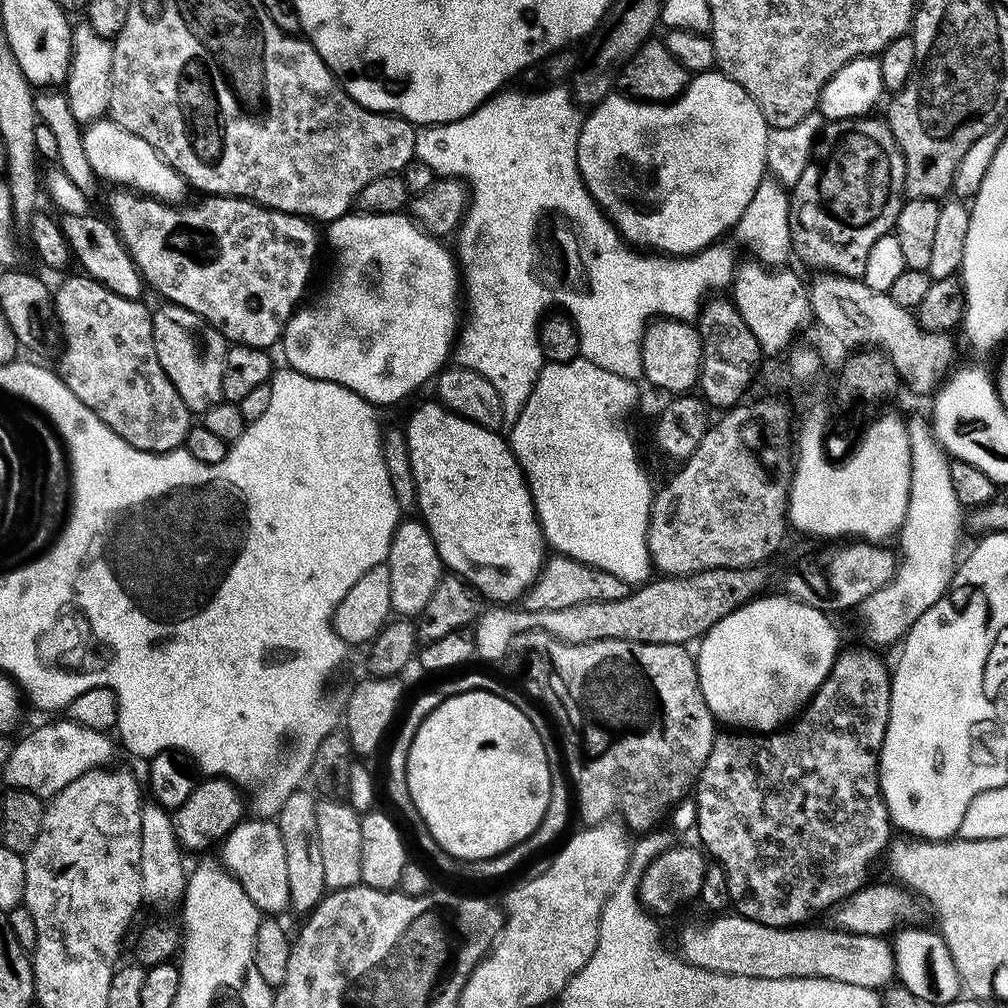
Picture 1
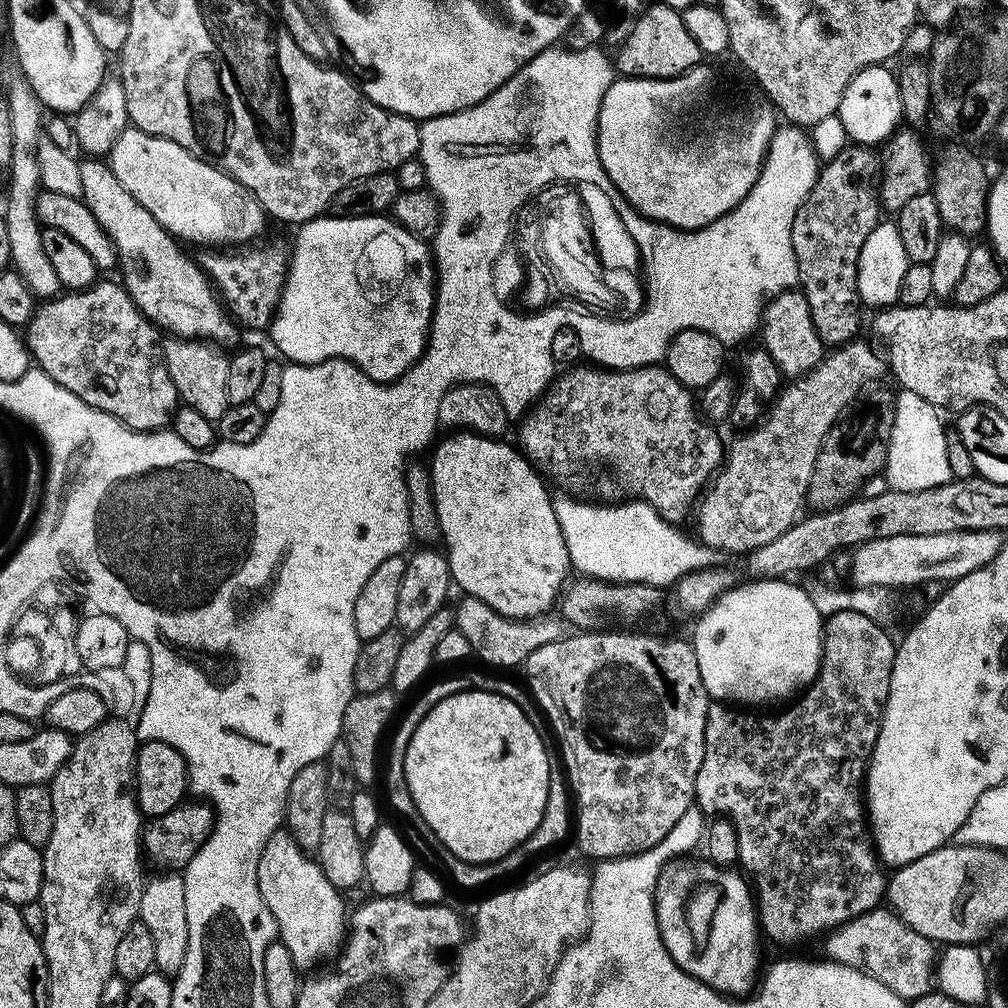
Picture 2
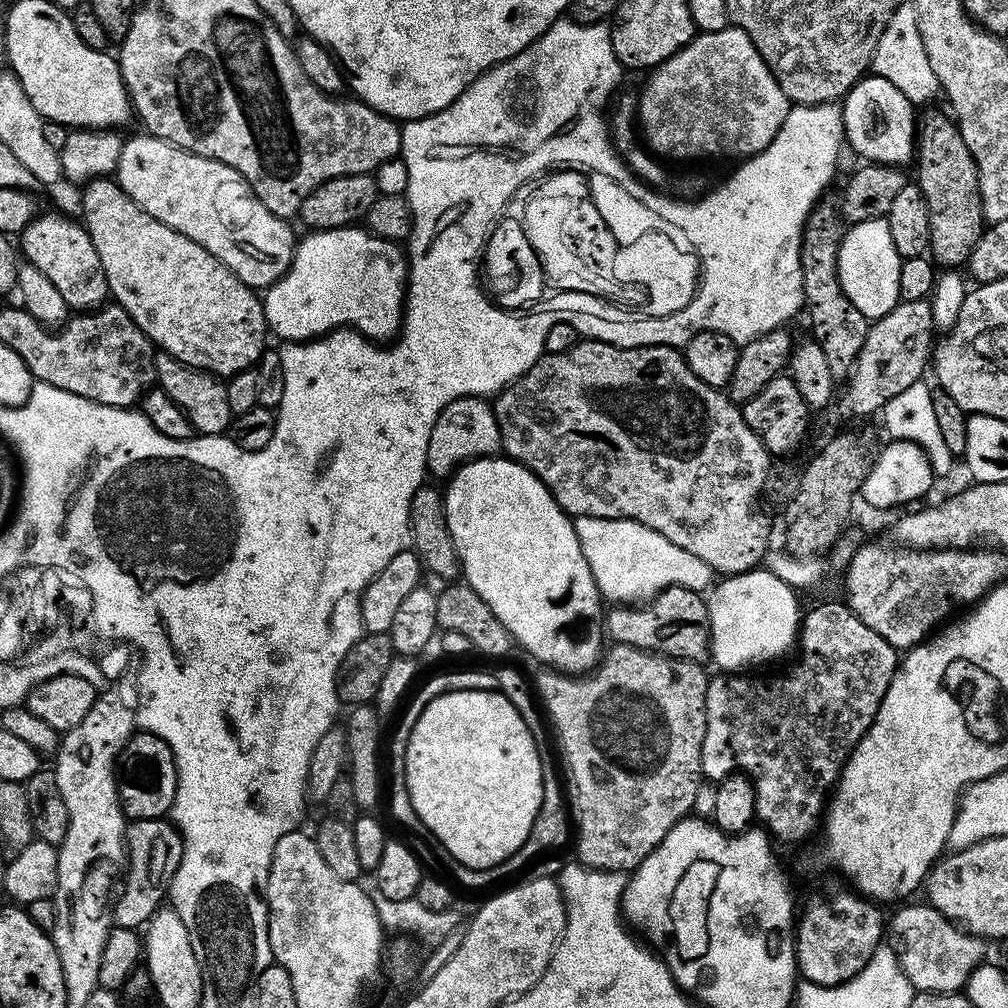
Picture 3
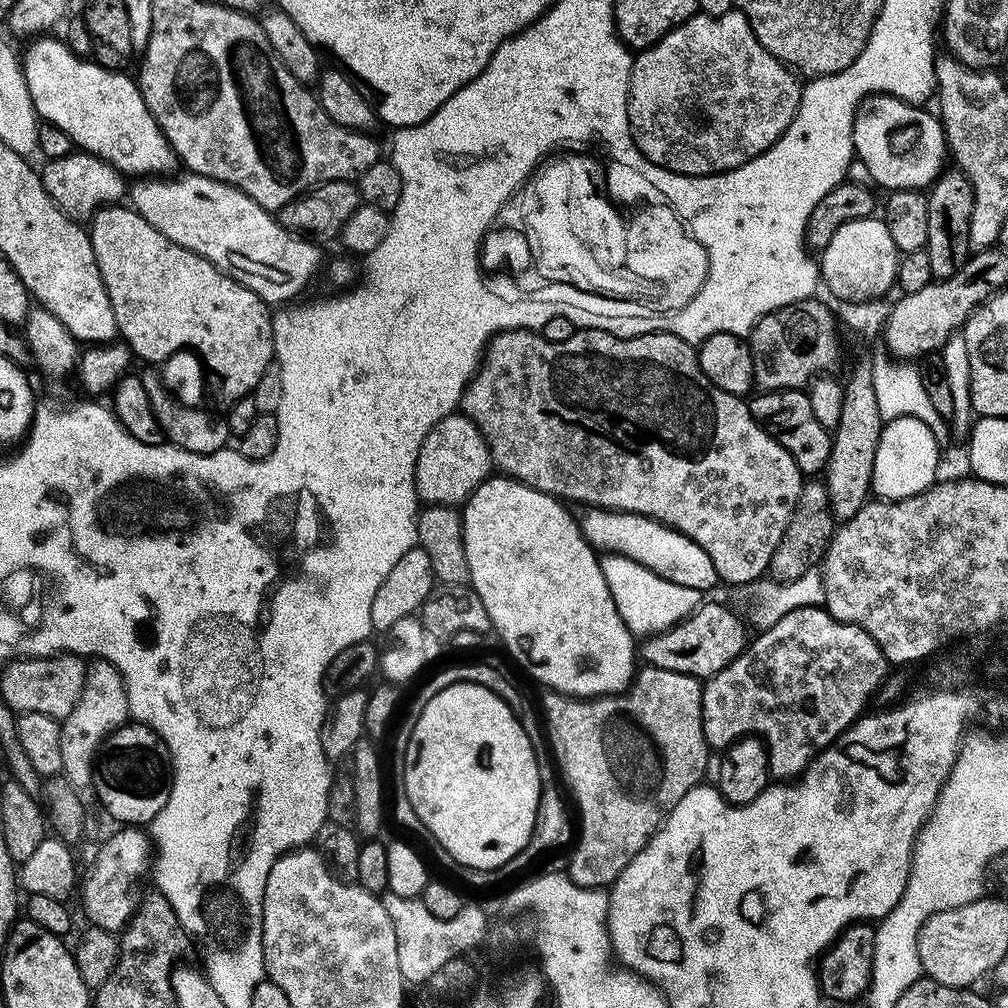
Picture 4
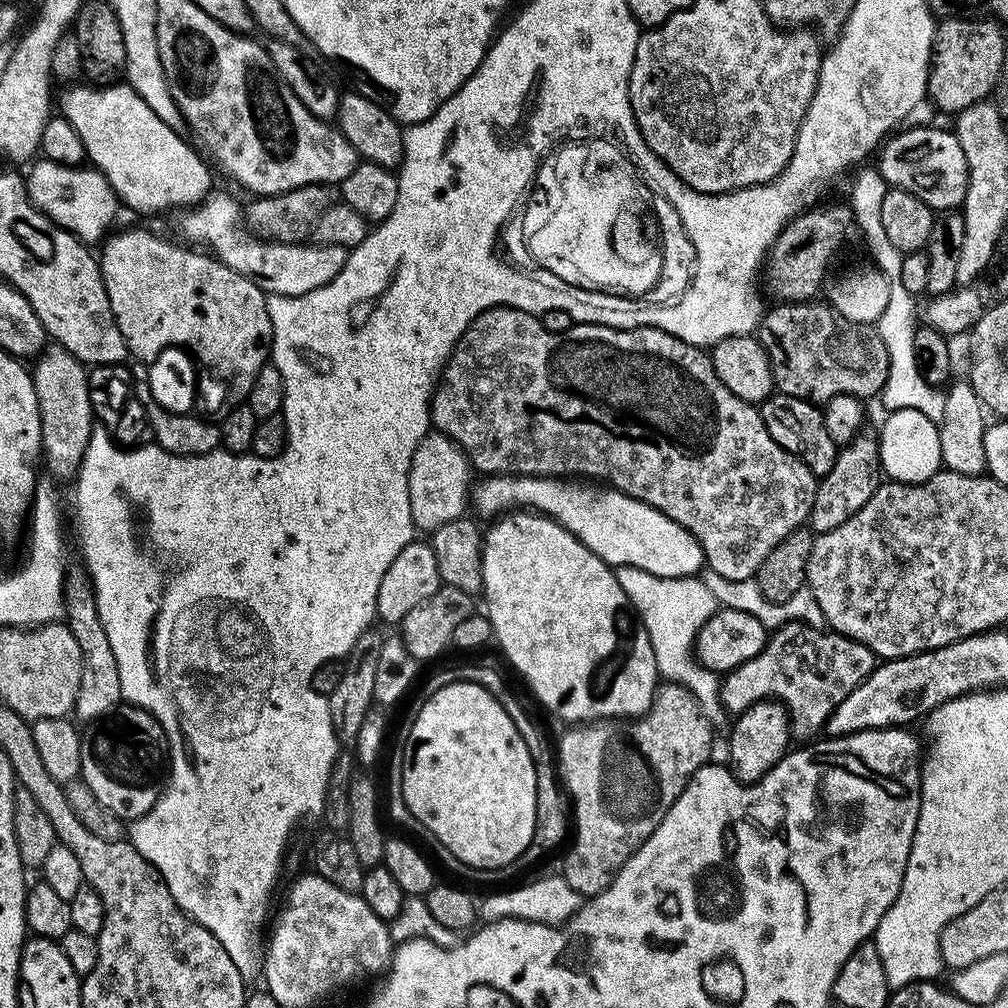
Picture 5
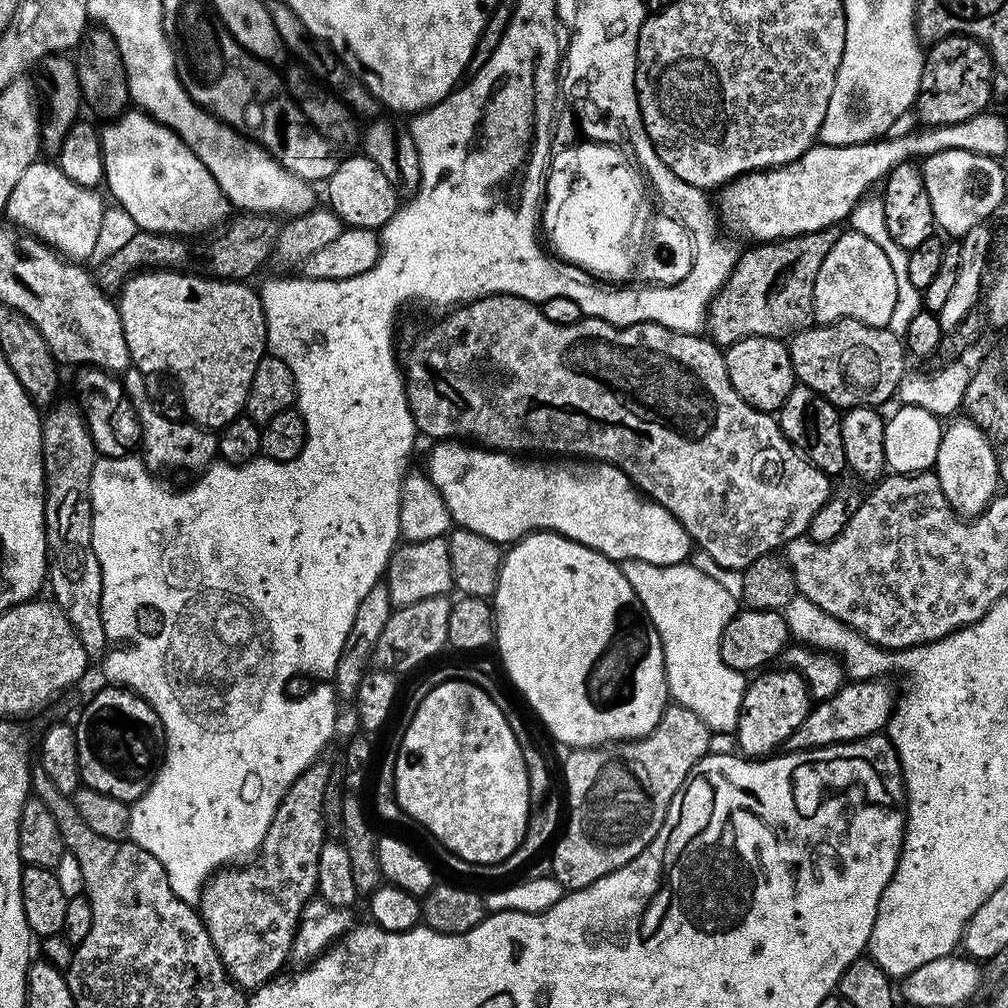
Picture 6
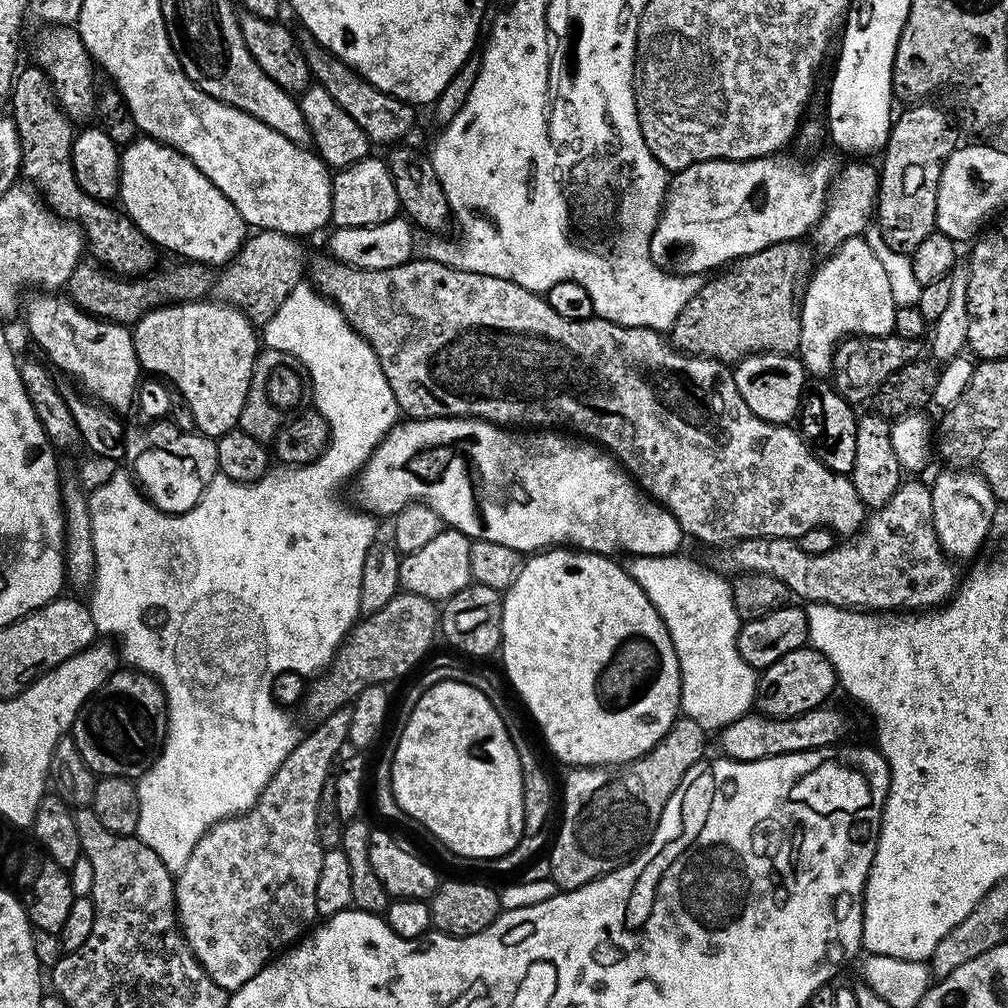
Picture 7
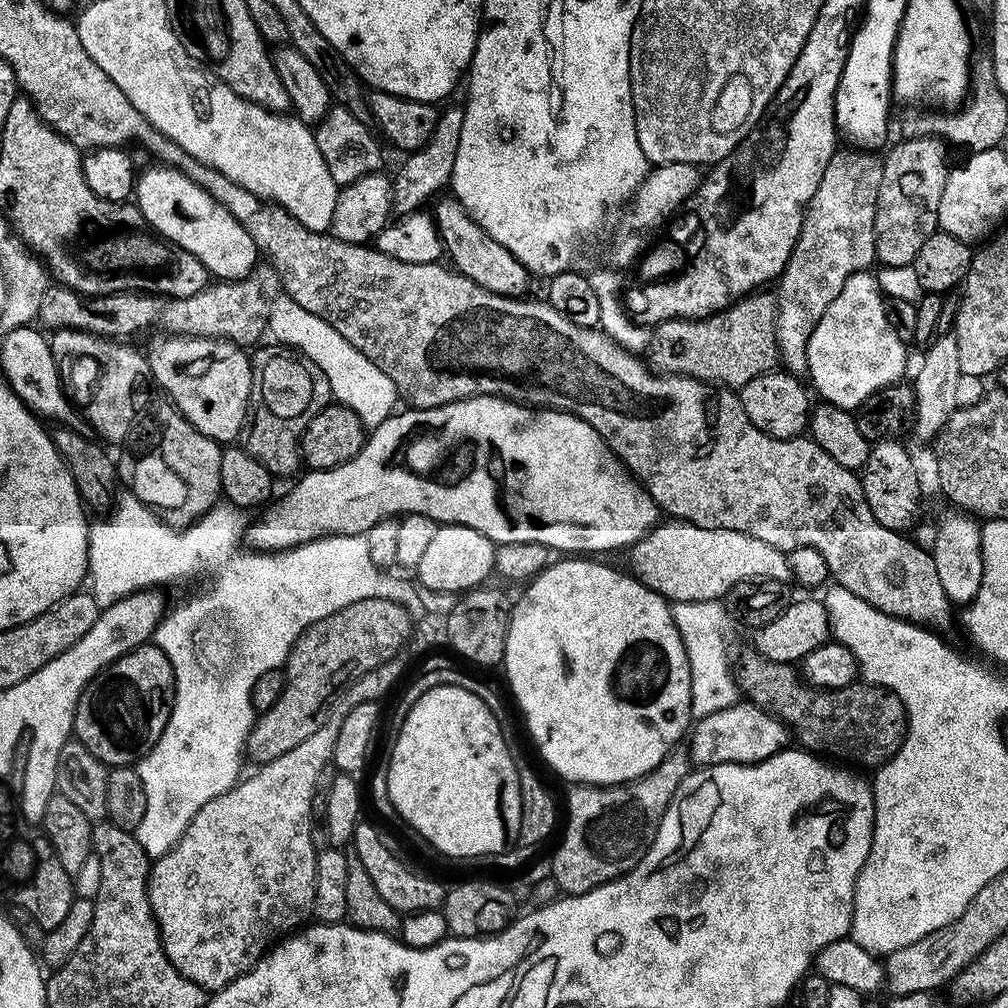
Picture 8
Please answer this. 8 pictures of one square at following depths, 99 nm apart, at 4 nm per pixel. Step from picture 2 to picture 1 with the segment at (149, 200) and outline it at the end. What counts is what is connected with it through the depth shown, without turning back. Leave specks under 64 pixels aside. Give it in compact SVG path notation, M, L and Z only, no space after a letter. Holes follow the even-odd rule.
M101 118L83 129L86 146L86 162L101 181L109 180L109 185L123 186L138 192L142 196L152 196L158 202L180 202L190 191L190 185L184 177L177 174L143 138L130 134L118 126L111 118ZM181 199L181 200L180 200ZM168 200L168 201L164 201Z

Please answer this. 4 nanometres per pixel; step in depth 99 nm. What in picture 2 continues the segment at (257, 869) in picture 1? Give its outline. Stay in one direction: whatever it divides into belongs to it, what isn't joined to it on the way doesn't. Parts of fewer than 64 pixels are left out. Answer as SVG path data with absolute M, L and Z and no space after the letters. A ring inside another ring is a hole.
M281 830L266 842L258 858L258 890L276 923L279 943L290 950L297 969L305 970L327 952L335 953L341 947L350 920L349 909L344 909L340 897L343 895L322 874L319 863L298 846L291 832Z

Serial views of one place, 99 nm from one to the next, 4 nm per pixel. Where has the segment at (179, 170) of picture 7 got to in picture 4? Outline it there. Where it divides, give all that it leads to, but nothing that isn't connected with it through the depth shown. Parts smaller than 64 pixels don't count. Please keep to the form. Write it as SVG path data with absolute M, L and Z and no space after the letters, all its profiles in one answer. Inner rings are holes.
M44 38L33 39L28 53L23 53L22 67L32 104L35 105L36 115L41 121L66 130L66 134L70 134L73 145L77 149L107 160L121 174L133 172L133 177L148 178L153 174L171 173L173 171L171 168L177 167L178 156L164 136L158 122L150 114L144 95L140 93L140 85L133 77L131 80L130 77L124 76L128 74L123 71L104 68L91 59L81 58L63 39L40 39Z

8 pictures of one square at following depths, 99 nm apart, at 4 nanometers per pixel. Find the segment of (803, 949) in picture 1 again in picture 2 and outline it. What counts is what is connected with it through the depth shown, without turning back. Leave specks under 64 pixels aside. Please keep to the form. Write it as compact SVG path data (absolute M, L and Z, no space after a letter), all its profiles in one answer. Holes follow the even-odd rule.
M878 907L846 922L842 927L827 933L822 943L824 952L828 955L825 957L831 963L863 969L875 980L894 990L894 994L898 994L906 1002L914 1001L929 991L930 981L934 976L934 961L938 956L937 949L933 941L903 924L887 907Z

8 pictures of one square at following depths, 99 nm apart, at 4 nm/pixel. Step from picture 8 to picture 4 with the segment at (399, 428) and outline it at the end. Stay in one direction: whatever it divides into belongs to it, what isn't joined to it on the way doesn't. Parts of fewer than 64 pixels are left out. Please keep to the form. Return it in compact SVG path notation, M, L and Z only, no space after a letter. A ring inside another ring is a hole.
M592 508L585 512L588 513L584 520L582 516L584 539L601 553L626 556L654 574L664 576L678 586L698 590L701 594L721 583L720 575L714 570L714 562L710 562L710 554L706 554L698 542L686 538L686 534L638 512L613 512L606 508Z

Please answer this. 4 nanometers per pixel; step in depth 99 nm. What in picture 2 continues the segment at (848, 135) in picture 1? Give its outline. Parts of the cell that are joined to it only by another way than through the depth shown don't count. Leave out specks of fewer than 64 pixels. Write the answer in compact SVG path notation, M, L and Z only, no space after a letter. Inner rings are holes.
M847 146L833 160L827 161L817 171L816 181L802 204L798 206L798 212L792 223L792 245L800 275L798 288L803 292L810 308L814 330L825 346L847 344L857 335L856 306L861 303L856 285L859 252L866 242L867 235L882 216L882 205L873 188L878 180L878 156L872 152L875 151L868 146Z

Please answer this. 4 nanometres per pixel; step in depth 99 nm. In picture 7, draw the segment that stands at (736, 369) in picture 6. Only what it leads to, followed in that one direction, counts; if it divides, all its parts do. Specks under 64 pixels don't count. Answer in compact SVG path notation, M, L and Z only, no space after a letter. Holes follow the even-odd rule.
M755 352L736 361L732 368L732 377L738 386L738 394L742 398L742 402L746 402L746 406L750 406L750 410L758 418L771 424L788 426L799 417L800 400L804 396L806 387L806 381L804 381L806 371L799 355L786 352Z

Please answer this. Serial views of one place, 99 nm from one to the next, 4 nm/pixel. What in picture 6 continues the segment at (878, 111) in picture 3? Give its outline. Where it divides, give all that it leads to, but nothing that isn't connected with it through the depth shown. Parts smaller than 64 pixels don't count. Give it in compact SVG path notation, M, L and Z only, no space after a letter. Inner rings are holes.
M964 150L940 151L923 159L920 169L927 196L930 198L933 221L952 238L964 236L974 226L985 223L1006 196L1006 174L995 157Z

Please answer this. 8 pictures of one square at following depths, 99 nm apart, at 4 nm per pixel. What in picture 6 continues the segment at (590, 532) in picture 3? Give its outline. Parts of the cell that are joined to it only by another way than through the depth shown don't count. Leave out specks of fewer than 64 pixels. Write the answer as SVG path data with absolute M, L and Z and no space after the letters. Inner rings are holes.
M641 560L620 564L626 582L636 591L636 599L658 630L666 662L668 695L686 710L694 710L713 734L735 733L746 687L745 673L726 666L720 653L722 634L736 616L738 600L718 586L714 578L702 574L690 562L658 566Z

